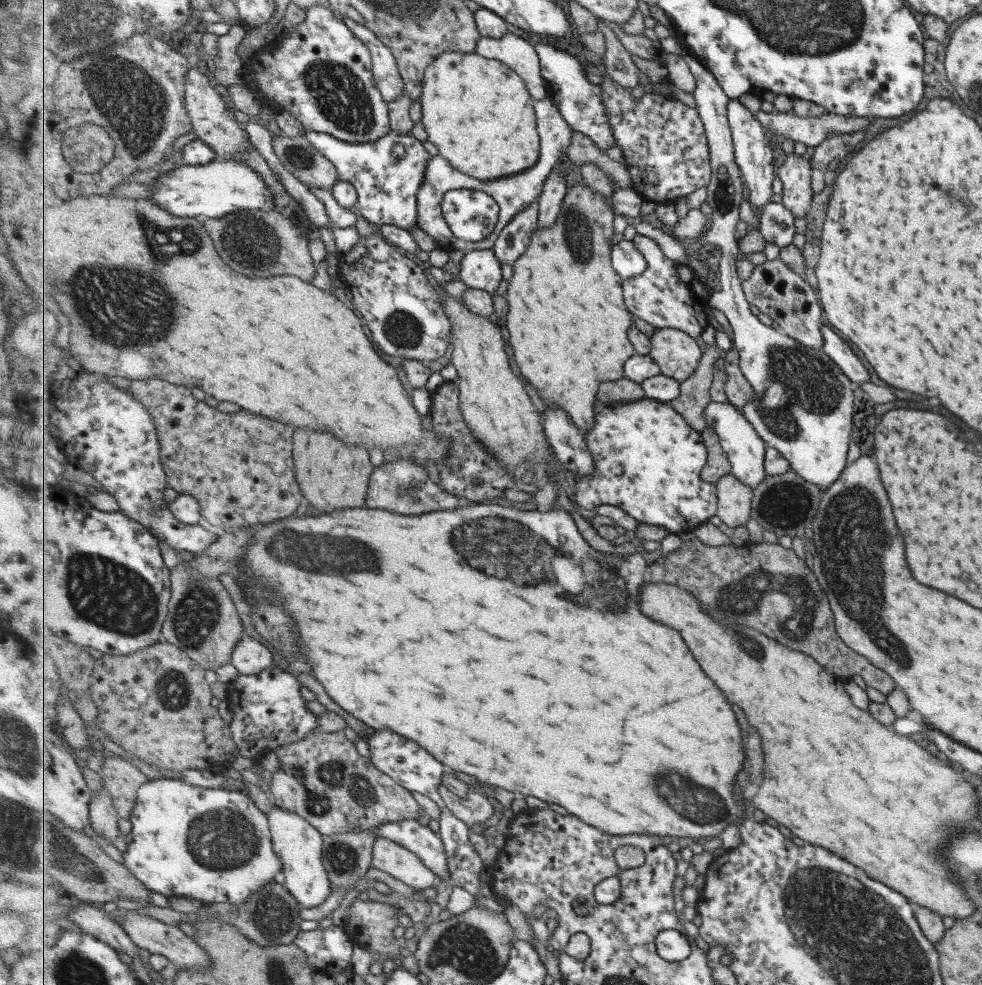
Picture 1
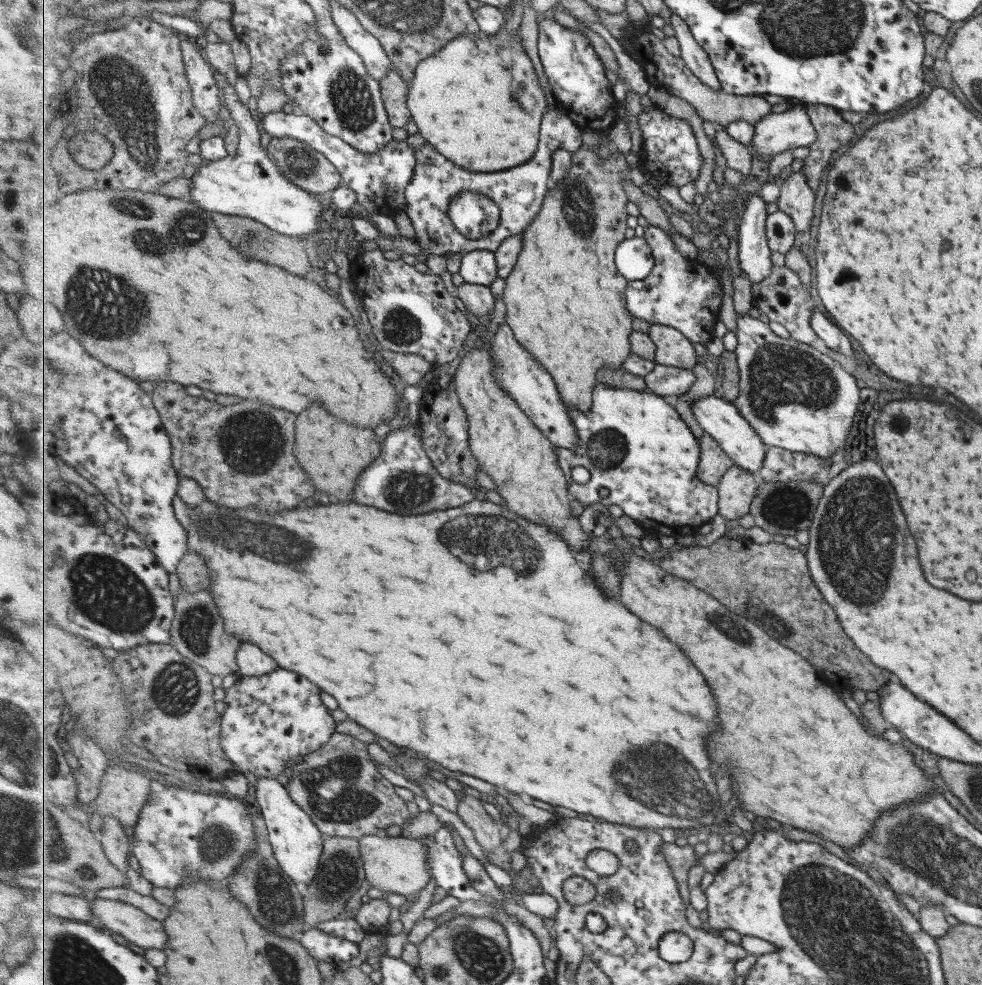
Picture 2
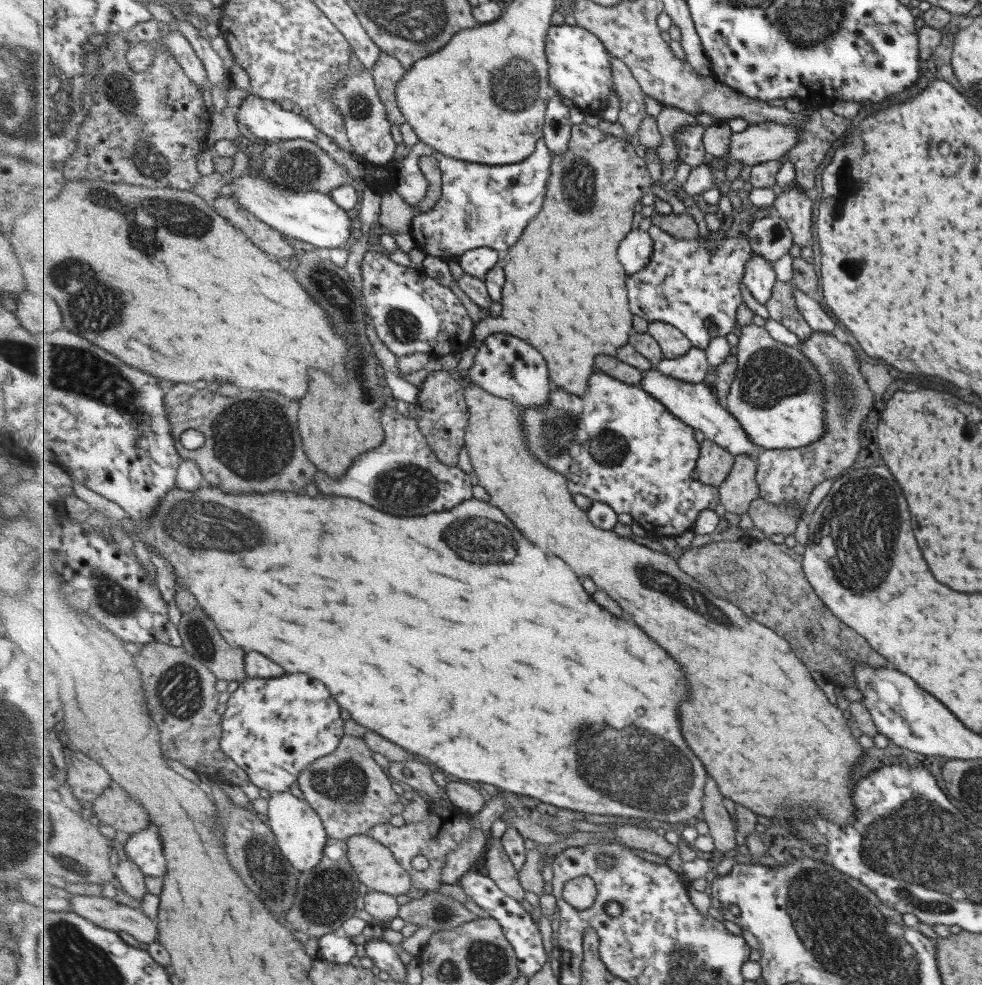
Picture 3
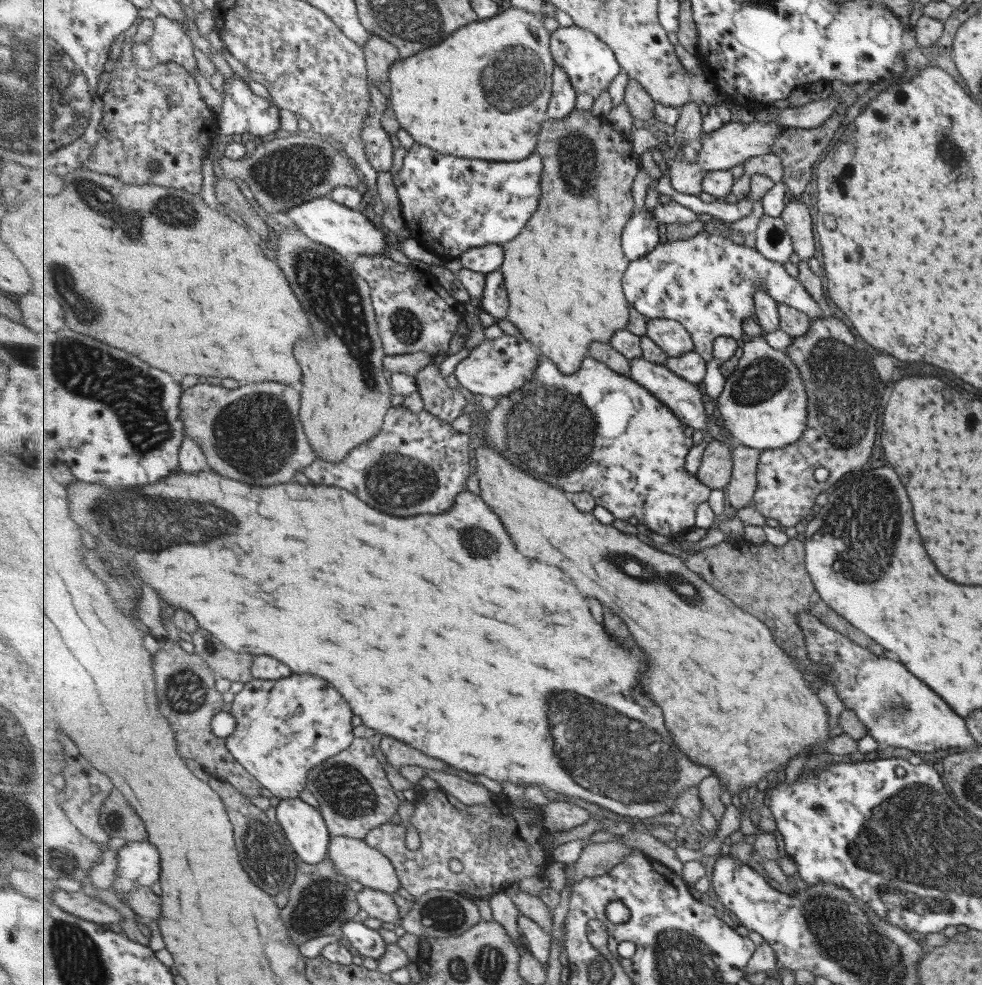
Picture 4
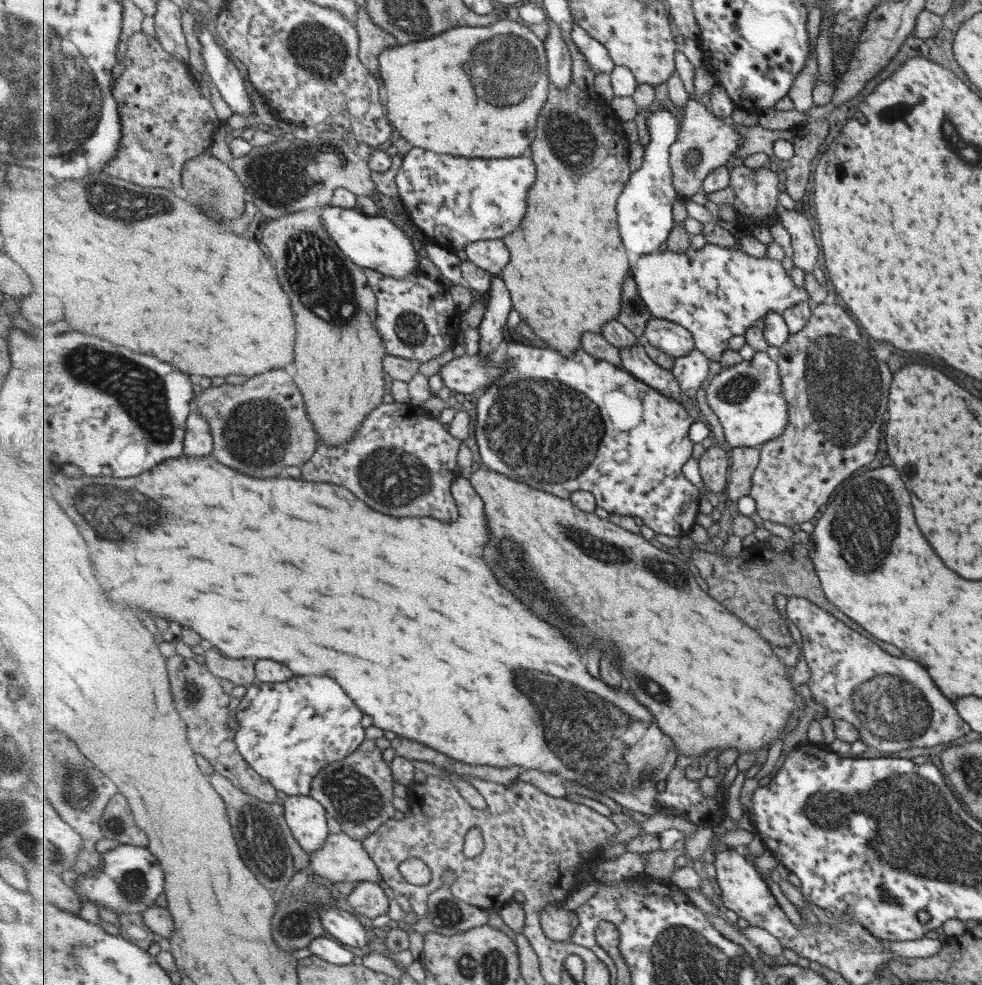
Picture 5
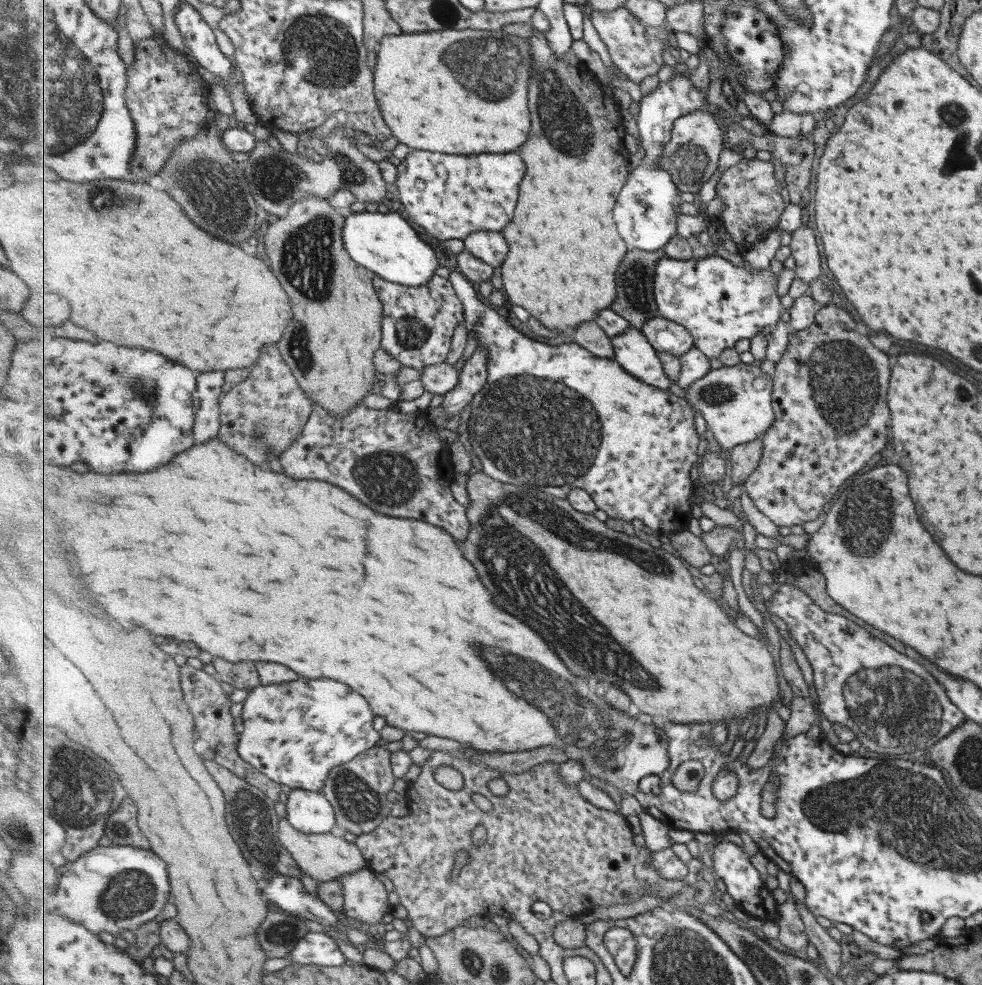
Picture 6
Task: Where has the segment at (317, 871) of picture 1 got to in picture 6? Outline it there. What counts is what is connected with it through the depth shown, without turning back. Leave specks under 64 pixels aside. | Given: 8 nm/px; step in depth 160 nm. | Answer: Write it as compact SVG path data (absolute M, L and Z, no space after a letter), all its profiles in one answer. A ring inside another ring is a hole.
M287 790L287 818L305 834L325 834L337 831L336 810L323 792Z

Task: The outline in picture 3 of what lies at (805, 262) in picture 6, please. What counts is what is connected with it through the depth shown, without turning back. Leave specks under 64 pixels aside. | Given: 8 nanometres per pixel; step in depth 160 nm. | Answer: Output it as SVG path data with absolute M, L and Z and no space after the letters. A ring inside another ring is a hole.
M785 187L774 202L775 213L784 218L799 246L807 246L811 240L811 200L797 189Z

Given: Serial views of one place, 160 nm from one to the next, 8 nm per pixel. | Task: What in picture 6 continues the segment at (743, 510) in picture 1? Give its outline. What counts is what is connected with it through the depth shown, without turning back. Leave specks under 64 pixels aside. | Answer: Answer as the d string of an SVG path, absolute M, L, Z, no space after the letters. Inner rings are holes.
M764 439L735 446L729 451L734 485L745 484L760 466L764 457Z

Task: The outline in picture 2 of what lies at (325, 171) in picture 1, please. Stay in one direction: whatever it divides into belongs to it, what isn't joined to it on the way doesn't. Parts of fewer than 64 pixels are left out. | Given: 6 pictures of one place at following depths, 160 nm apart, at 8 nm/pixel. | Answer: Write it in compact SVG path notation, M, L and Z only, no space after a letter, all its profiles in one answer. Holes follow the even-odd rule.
M271 138L267 151L276 162L280 171L297 186L309 192L321 194L334 191L343 185L340 170L322 152L295 138Z

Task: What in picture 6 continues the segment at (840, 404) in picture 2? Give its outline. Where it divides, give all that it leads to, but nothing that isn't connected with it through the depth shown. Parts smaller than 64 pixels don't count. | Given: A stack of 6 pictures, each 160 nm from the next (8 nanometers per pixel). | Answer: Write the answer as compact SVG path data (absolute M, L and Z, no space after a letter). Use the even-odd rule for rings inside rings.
M739 363L713 369L684 390L689 404L698 410L707 422L707 428L723 451L745 445L762 438L776 420L774 398L774 377L765 375L753 364Z

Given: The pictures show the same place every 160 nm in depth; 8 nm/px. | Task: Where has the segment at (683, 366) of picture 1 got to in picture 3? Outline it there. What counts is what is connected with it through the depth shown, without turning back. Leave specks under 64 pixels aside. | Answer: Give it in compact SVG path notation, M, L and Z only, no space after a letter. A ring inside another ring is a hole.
M668 322L650 323L648 333L661 345L665 359L683 356L694 347L691 339L682 330Z

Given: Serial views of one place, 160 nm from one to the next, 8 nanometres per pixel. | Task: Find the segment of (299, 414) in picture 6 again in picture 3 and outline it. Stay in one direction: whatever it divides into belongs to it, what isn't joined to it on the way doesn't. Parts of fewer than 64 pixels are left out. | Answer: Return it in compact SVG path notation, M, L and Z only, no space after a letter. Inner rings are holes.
M176 383L166 393L165 402L169 420L172 422L172 434L177 438L176 448L179 455L183 461L197 462L209 485L217 486L227 494L261 493L264 495L265 492L275 492L275 486L277 490L297 492L315 480L313 476L317 474L317 466L307 458L303 440L299 436L299 420L297 420L299 402L279 392L261 392L261 390L241 392L239 396L231 398L219 390L211 392L206 388L199 389L187 383ZM191 428L201 432L205 438L204 445L197 450L185 448L178 439L181 434L185 434Z

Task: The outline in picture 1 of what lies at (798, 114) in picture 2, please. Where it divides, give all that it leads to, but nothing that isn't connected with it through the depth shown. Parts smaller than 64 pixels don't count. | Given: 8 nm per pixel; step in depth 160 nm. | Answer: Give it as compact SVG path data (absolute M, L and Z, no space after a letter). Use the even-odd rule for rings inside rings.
M762 112L756 116L757 119L761 121L764 127L768 127L771 132L771 135L780 136L783 138L790 138L795 142L801 142L805 146L819 146L831 132L834 133L851 133L859 132L859 130L865 130L865 126L869 124L867 117L850 117L850 116L841 116L838 114L826 113L825 115L815 117L815 116L797 116L795 113L786 112Z

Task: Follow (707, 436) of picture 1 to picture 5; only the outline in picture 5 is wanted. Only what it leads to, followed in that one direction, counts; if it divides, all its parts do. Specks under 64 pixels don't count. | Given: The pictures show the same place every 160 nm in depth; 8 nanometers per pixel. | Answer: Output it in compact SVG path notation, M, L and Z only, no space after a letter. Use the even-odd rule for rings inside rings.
M707 448L699 459L698 467L704 485L713 494L728 490L729 458L723 448Z

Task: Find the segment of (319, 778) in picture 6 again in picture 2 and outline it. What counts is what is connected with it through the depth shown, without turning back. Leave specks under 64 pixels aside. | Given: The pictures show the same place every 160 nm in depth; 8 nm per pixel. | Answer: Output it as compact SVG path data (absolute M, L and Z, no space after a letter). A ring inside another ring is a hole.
M283 668L257 677L241 675L235 686L226 690L226 703L222 713L221 736L224 751L238 766L239 771L252 772L256 778L277 778L284 774L288 763L297 757L304 757L323 749L337 731L337 722L331 716L329 707L324 704L322 690L311 680Z

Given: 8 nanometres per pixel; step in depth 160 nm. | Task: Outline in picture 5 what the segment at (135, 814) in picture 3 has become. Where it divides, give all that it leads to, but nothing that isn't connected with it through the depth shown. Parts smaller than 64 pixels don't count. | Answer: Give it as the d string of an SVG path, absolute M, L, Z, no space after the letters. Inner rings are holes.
M117 794L109 802L109 806L101 817L100 825L105 838L116 840L121 845L149 846L149 838L135 824L131 806L123 794Z

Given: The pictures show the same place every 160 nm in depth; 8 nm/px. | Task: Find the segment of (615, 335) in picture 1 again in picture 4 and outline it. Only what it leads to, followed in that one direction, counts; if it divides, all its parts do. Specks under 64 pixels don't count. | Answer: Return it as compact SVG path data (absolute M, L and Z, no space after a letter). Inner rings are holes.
M573 110L567 118L560 121L552 121L548 118L546 120L547 122L541 130L541 142L537 146L537 152L545 158L545 178L543 178L545 194L541 196L541 206L539 206L537 214L529 220L529 226L523 230L523 236L525 236L525 232L531 232L529 236L557 236L557 238L517 238L517 242L509 242L509 246L505 246L505 260L501 270L508 288L509 300L511 300L511 308L507 310L505 318L516 327L523 337L529 339L537 347L540 354L556 362L563 374L572 375L584 364L593 342L610 343L613 338L611 332L625 329L630 319L631 306L628 298L625 298L625 294L623 294L623 276L625 276L625 272L628 272L631 260L625 256L625 252L621 248L621 238L624 236L625 227L635 214L635 200L633 200L631 186L637 178L637 172L641 169L641 154L636 151L634 144L627 142L627 138L623 136L621 131L613 128L605 120L605 117L593 116L592 111ZM561 316L597 316L597 318L561 318Z

